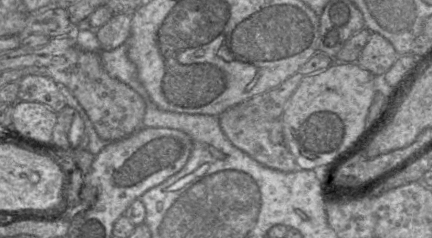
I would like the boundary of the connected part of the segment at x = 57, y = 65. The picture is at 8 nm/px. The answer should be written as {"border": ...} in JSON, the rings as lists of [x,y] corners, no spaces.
{"border":[[[69,48],[46,66],[46,76],[69,88],[89,116],[97,134],[105,142],[113,142],[134,134],[145,115],[144,99],[131,87],[111,77],[101,64],[100,54]]]}

